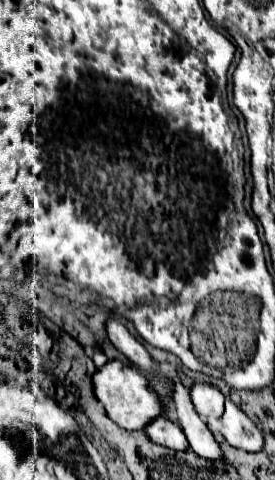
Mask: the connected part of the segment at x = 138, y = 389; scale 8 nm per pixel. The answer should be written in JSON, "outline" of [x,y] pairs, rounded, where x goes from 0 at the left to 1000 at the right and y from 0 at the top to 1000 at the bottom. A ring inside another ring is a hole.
{"outline":[[[433,750],[389,754],[338,779],[338,817],[345,829],[375,842],[389,867],[447,896],[520,896],[527,879],[549,879],[585,863],[585,850],[571,850],[571,821],[527,804],[527,788],[513,788],[484,763],[455,763]]]}

